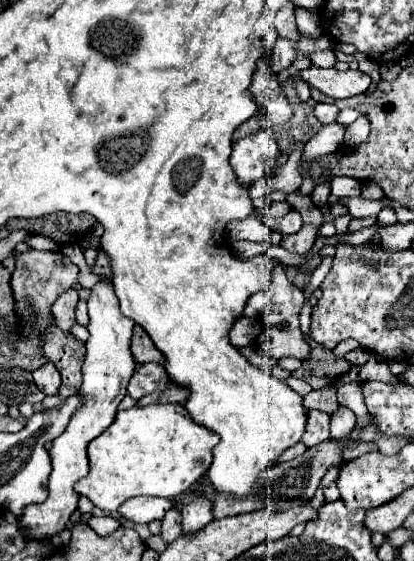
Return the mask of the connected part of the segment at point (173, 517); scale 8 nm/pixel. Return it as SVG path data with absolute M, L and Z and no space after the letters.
M169 509L163 519L163 531L161 537L165 543L171 543L173 539L181 537L181 513L177 509Z

